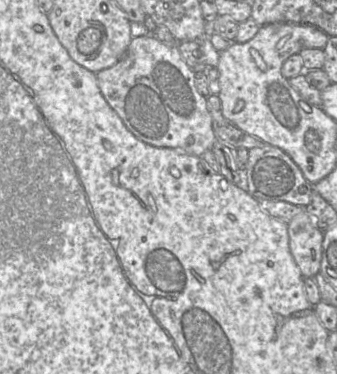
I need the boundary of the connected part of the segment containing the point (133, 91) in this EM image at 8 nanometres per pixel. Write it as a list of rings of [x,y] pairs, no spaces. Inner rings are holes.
[[[154,35],[133,37],[125,55],[112,67],[104,69],[97,74],[98,86],[104,99],[113,111],[119,116],[126,128],[139,140],[155,147],[167,147],[189,155],[201,156],[205,151],[211,150],[216,137],[212,128],[212,118],[207,109],[206,99],[201,95],[195,85],[195,73],[183,60],[177,46],[168,46],[160,42]]]

